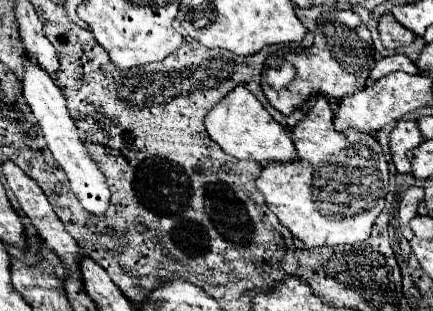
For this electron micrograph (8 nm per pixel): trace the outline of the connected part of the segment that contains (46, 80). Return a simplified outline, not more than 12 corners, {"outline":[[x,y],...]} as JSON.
{"outline":[[22,55],[24,99],[74,195],[102,215],[110,191],[60,87]]}

